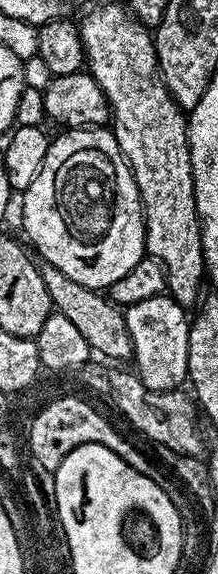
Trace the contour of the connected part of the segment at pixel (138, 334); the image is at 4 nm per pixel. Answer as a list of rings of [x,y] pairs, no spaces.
[[[166,293],[147,297],[147,301],[126,307],[124,312],[127,329],[131,333],[132,362],[137,363],[135,374],[140,377],[141,383],[152,391],[178,390],[189,378],[187,341],[191,319],[186,308],[177,304]]]

